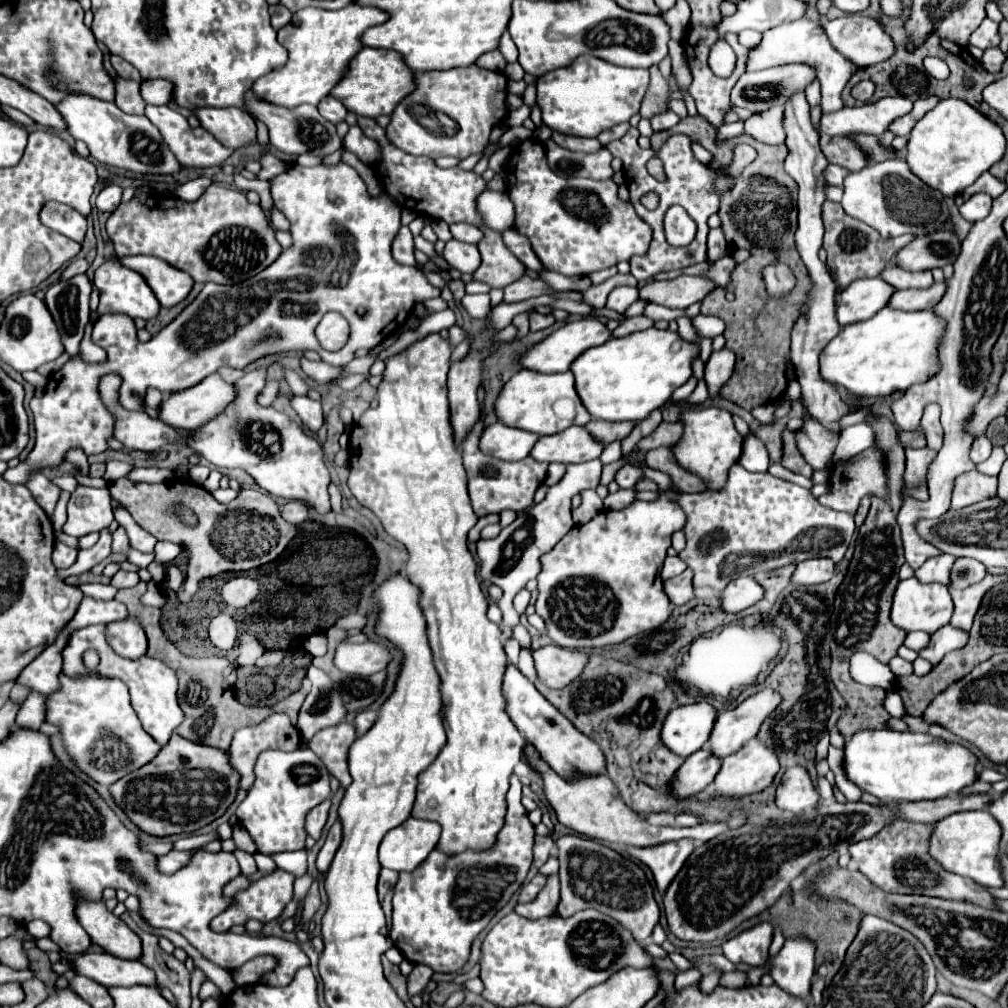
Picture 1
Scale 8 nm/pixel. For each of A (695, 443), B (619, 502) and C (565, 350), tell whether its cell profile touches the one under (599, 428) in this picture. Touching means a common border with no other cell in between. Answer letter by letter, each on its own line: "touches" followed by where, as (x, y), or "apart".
A: apart
B: apart
C: apart

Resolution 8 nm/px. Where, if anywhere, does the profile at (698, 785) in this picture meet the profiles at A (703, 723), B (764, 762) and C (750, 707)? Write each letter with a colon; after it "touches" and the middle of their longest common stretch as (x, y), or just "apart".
A: touches (696, 751)
B: touches (718, 770)
C: touches (713, 752)

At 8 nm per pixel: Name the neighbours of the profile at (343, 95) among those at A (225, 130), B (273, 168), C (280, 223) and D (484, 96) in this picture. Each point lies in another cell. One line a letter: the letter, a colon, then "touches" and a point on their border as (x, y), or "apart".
A: apart
B: apart
C: apart
D: touches (406, 95)

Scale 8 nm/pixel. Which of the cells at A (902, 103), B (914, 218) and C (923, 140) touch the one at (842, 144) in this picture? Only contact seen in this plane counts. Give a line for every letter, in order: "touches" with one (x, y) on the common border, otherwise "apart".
A: touches (833, 135)
B: touches (860, 169)
C: apart

